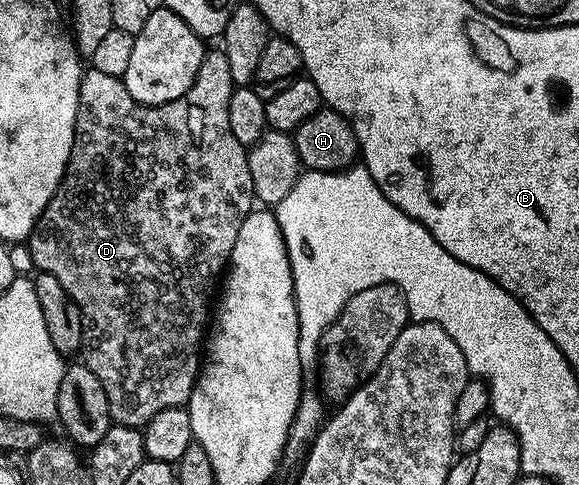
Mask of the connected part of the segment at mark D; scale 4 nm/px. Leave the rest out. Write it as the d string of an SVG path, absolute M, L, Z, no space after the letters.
M224 50L206 51L203 66L199 66L199 74L191 90L175 98L175 102L160 104L158 108L146 108L144 104L135 103L129 91L125 89L122 77L100 73L95 67L90 67L82 75L77 121L73 127L73 150L65 168L65 177L61 179L57 193L37 219L37 226L27 241L27 247L29 256L33 259L34 269L59 278L59 286L63 286L75 306L79 306L83 322L83 363L92 370L95 378L99 378L99 382L103 382L114 424L140 429L151 418L155 418L159 410L188 405L193 387L197 385L203 363L203 341L206 339L207 325L211 320L209 295L213 292L213 279L217 275L218 279L226 271L229 255L239 234L239 226L255 208L249 154L246 145L241 144L235 134L231 134L229 103L234 87L231 65L227 63Z

